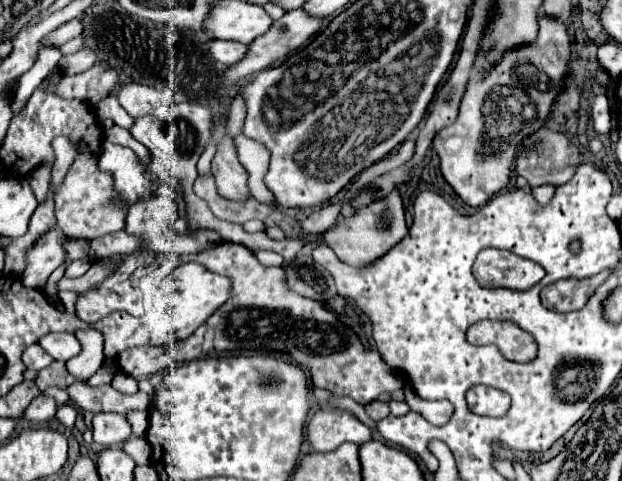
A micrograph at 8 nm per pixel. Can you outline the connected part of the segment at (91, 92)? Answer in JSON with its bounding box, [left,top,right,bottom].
[39,62,118,104]

